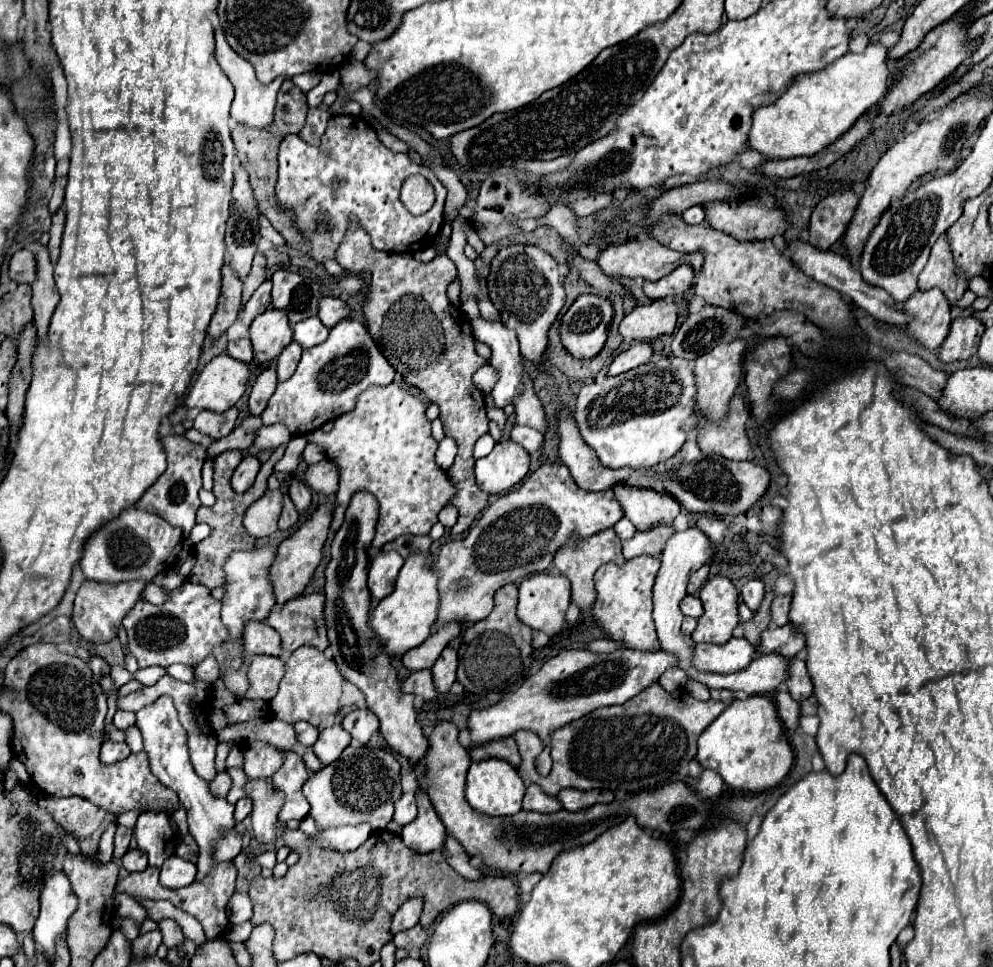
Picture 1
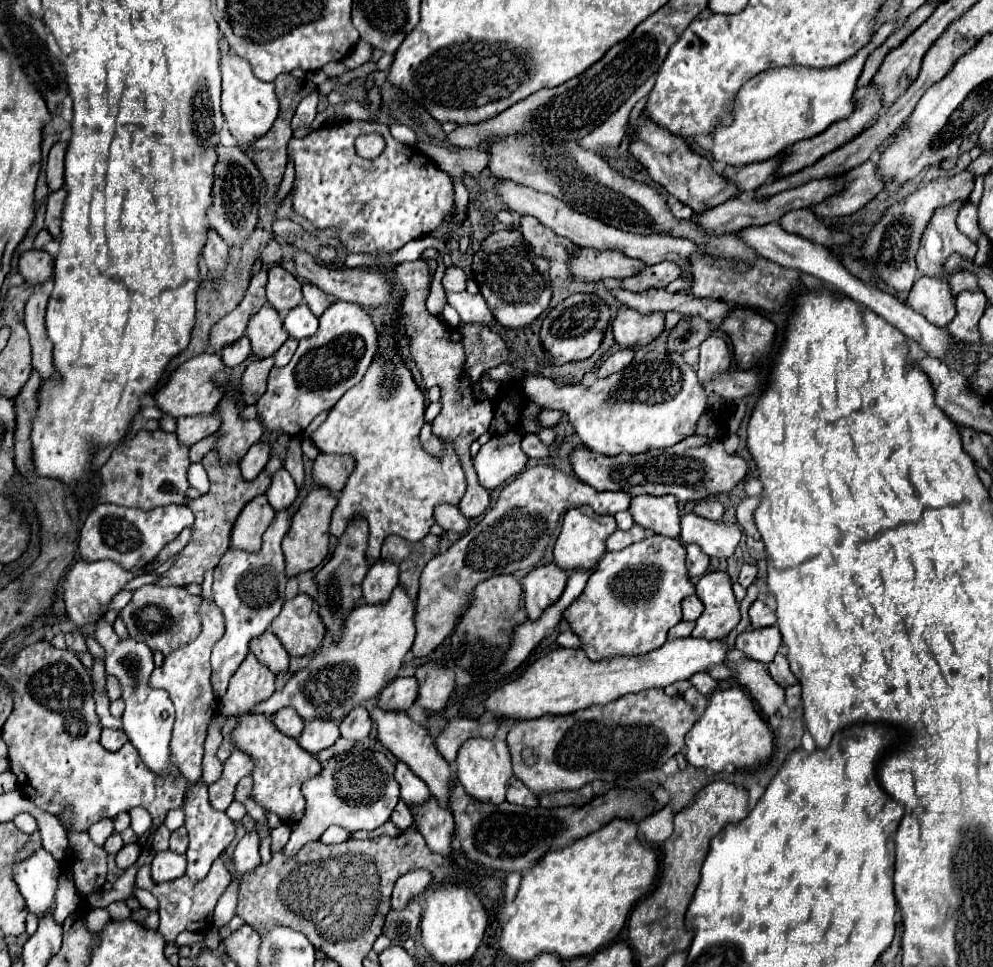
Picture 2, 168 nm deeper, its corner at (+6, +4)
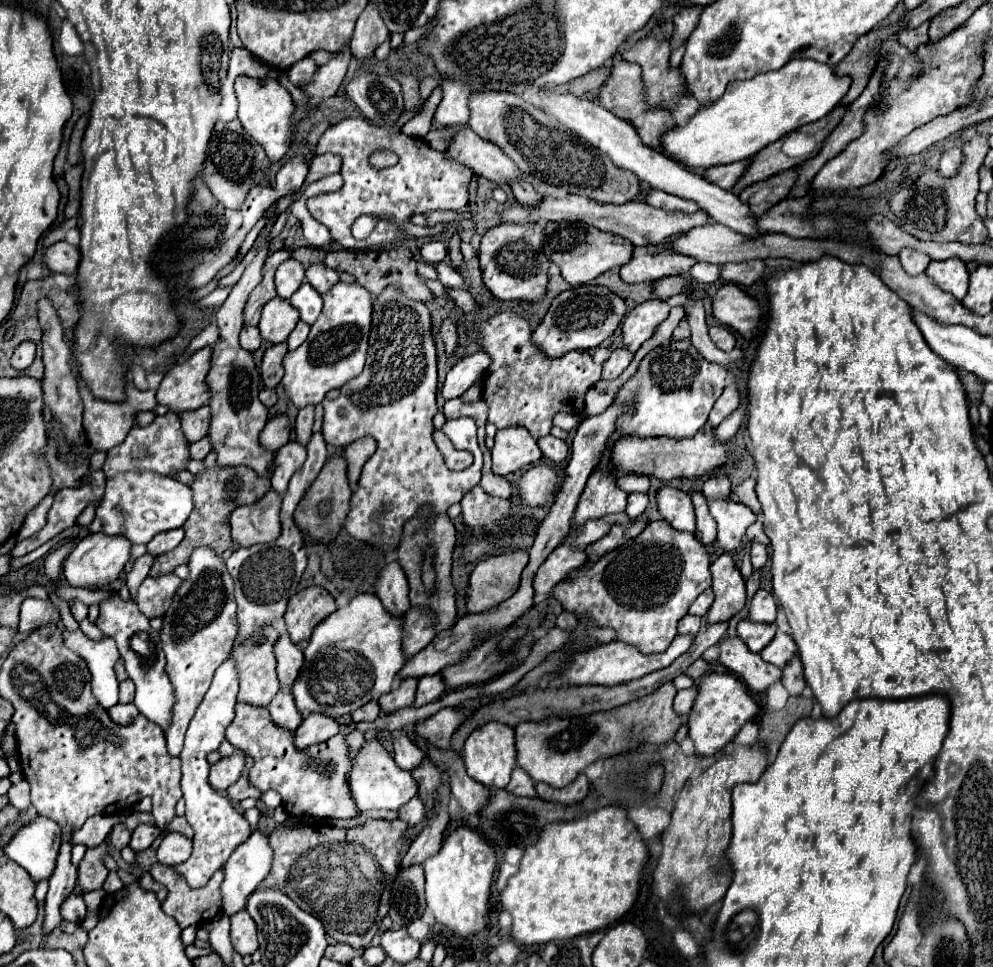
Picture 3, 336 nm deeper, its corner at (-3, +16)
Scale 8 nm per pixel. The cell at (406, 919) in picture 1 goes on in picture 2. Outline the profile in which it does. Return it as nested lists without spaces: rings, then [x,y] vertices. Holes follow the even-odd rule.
[[[423,868],[399,876],[399,880],[395,882],[395,888],[393,888],[391,908],[405,908],[405,904],[407,904],[411,898],[423,894],[423,890],[431,884],[431,880],[433,880],[431,872],[427,872],[427,870],[423,870]]]

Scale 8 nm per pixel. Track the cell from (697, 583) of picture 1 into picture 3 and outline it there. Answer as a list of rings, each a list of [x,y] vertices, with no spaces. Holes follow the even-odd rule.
[[[702,492],[692,494],[692,504],[696,510],[696,532],[694,536],[702,542],[702,544],[712,544],[716,540],[716,522],[708,512],[708,502],[704,500]]]

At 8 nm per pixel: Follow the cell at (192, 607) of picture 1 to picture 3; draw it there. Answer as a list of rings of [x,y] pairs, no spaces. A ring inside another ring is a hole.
[[[176,574],[144,578],[144,582],[138,588],[138,596],[136,596],[136,604],[140,612],[150,620],[162,618],[168,612],[180,584],[182,580]]]

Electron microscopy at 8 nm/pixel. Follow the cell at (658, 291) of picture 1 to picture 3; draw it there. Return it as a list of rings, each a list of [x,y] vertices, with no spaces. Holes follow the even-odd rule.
[[[652,246],[634,248],[632,260],[620,268],[620,278],[628,284],[636,282],[652,282],[672,274],[688,274],[688,270],[696,264],[696,260],[676,254],[676,252],[656,252],[652,254]]]

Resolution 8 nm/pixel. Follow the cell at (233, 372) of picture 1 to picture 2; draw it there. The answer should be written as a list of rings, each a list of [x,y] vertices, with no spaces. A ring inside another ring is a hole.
[[[203,352],[203,354],[183,362],[169,376],[169,380],[155,392],[155,404],[161,412],[165,412],[173,418],[211,414],[223,396],[223,390],[219,384],[225,384],[225,382],[227,382],[227,374],[225,374],[225,364],[223,364],[221,356],[217,356],[213,352]]]

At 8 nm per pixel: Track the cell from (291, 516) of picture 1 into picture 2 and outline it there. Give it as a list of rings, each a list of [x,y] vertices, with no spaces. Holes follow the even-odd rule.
[[[279,468],[273,474],[273,482],[267,488],[265,496],[267,496],[269,504],[273,506],[273,510],[283,510],[293,504],[293,500],[297,498],[297,486],[285,468]]]

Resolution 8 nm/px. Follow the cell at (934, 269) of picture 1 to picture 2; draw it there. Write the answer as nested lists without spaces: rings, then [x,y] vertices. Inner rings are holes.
[[[955,202],[947,204],[943,208],[937,208],[935,214],[931,216],[927,228],[923,230],[921,236],[921,246],[917,250],[917,268],[921,274],[927,276],[945,276],[943,272],[943,262],[953,254],[961,254],[969,260],[973,260],[977,252],[977,244],[967,240],[955,224],[959,206],[965,202]]]

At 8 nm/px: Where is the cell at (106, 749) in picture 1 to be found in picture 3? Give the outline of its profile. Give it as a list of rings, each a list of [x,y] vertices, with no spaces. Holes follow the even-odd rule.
[[[116,704],[116,706],[112,706],[108,710],[108,714],[110,714],[110,718],[112,718],[114,724],[128,726],[128,724],[132,724],[136,720],[136,716],[140,712],[138,712],[138,708],[134,704]]]

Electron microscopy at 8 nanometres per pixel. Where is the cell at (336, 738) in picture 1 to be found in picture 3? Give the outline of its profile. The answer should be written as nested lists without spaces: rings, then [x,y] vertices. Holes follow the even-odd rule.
[[[310,714],[304,718],[300,728],[296,730],[294,744],[296,748],[308,748],[312,744],[326,742],[328,738],[336,736],[340,732],[340,724],[324,714]]]

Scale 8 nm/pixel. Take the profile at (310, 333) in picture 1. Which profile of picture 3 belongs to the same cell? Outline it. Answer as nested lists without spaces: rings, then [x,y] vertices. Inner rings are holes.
[[[308,282],[298,288],[298,292],[290,298],[290,304],[300,312],[300,320],[306,324],[314,324],[322,312],[322,296]]]

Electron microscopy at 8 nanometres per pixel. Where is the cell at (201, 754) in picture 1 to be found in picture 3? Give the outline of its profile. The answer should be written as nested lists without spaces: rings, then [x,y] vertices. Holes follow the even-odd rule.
[[[196,548],[188,566],[190,576],[182,582],[172,608],[164,614],[164,626],[160,632],[166,652],[166,674],[176,690],[172,726],[166,732],[168,752],[174,756],[182,752],[188,724],[212,682],[214,670],[226,660],[238,632],[234,582],[220,556],[216,556],[210,548]]]

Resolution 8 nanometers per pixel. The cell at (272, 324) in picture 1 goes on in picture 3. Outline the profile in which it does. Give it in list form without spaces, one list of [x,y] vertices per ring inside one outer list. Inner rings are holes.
[[[276,296],[264,306],[258,330],[262,332],[262,338],[266,342],[278,344],[278,342],[286,342],[296,322],[298,322],[298,312],[290,306],[288,300]]]

